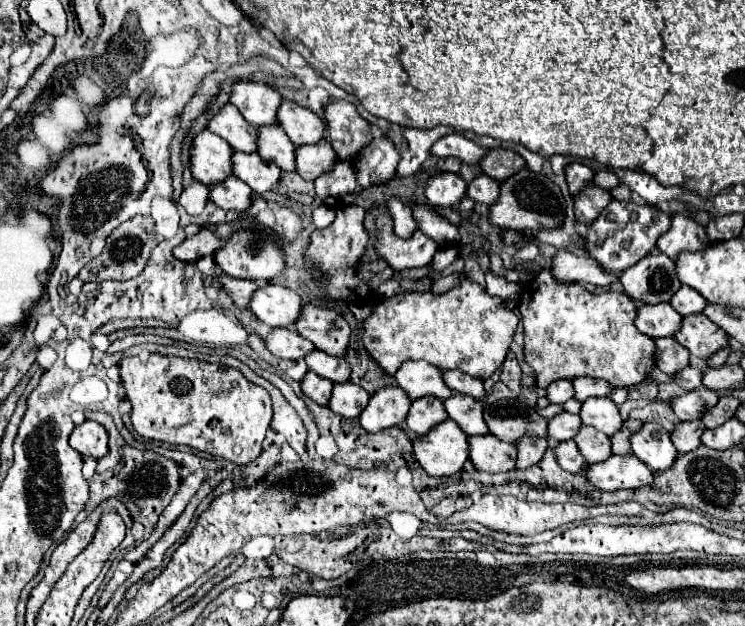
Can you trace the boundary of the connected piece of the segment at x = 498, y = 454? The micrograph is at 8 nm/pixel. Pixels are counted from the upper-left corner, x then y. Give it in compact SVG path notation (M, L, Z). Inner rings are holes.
M489 434L489 436L469 438L469 446L471 446L471 462L475 464L477 470L491 474L515 470L515 462L517 462L515 444L507 444L495 438L493 434Z

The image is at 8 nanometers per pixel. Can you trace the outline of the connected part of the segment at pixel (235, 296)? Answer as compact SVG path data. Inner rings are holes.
M231 276L223 278L223 290L231 296L239 310L249 310L253 294L259 290L259 284L253 280L235 280Z

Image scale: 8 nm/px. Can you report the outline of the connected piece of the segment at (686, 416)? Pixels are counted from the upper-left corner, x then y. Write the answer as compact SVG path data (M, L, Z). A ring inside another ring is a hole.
M699 388L693 392L687 392L679 398L673 400L673 410L679 416L681 422L691 422L691 420L701 420L703 414L715 406L719 402L717 392L707 390L707 388Z

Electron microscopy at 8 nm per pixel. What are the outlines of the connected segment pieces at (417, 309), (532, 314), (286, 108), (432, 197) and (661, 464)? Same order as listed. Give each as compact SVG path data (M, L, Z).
M463 278L461 284L445 294L399 294L383 300L375 312L363 322L363 344L369 356L381 366L387 376L395 376L407 360L427 360L439 370L461 370L473 378L487 380L503 364L513 340L519 318L501 306L499 296L489 296L479 284Z
M543 268L531 282L523 284L519 296L519 310L525 328L525 362L535 372L539 388L547 388L551 382L561 378L603 378L617 388L637 386L649 378L655 368L655 340L647 338L635 328L637 306L627 294L601 292L591 294L581 284L559 284L553 280L551 270Z
M285 100L279 108L279 126L287 132L295 146L317 144L325 138L327 124L309 108L299 106L293 100Z
M439 174L427 182L425 196L433 206L457 206L467 196L467 182L457 174Z
M643 424L643 430L631 436L631 450L653 472L669 470L679 456L667 430L659 424Z

